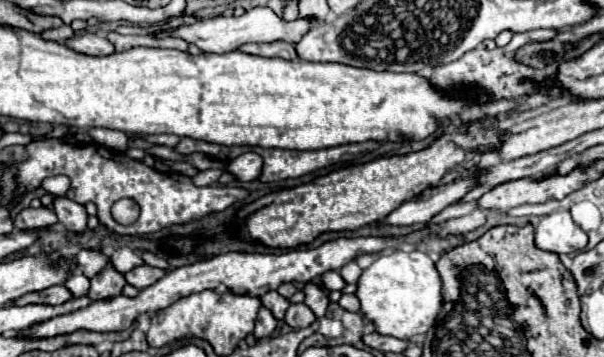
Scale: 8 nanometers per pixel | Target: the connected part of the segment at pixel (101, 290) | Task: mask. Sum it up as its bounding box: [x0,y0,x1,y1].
[88,266,126,302]

